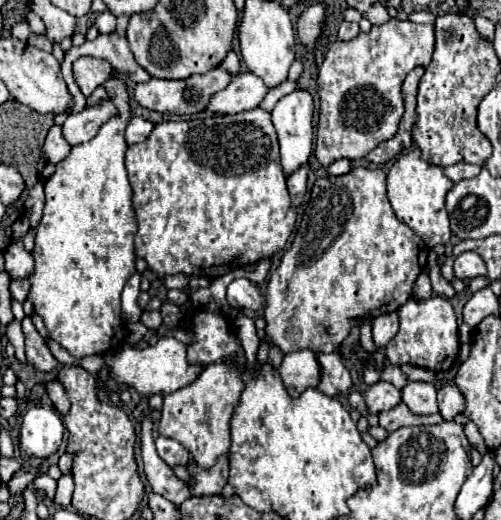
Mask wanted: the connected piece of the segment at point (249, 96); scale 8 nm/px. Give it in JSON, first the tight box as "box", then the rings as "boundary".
{"box":[206,70,268,114],"boundary":[[[244,70],[236,74],[222,92],[212,96],[206,112],[238,114],[244,110],[254,110],[264,100],[266,94],[268,94],[268,86],[258,76]]]}

